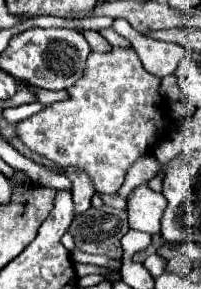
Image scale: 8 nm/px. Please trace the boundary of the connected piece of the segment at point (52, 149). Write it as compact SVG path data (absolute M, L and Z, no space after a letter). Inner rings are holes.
M111 48L111 52L107 54L91 52L85 76L69 88L69 100L55 102L43 112L19 122L17 136L29 150L45 156L47 160L57 162L61 168L75 164L85 170L91 176L99 194L115 194L121 188L129 166L139 156L145 156L163 138L163 132L169 126L165 100L159 94L159 82L161 80L157 76L149 74L143 68L133 48Z

